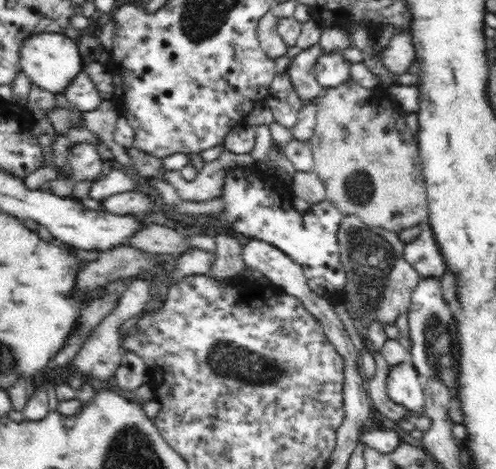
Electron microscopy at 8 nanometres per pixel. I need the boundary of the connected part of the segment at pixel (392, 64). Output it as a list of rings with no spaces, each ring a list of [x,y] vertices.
[[[410,30],[396,33],[378,53],[382,64],[390,72],[399,75],[410,72],[410,66],[416,58],[412,33]]]

